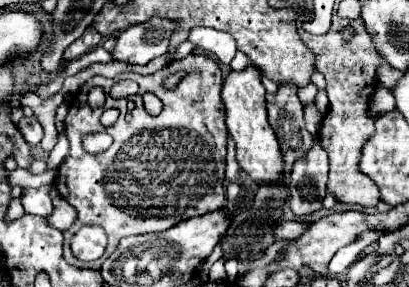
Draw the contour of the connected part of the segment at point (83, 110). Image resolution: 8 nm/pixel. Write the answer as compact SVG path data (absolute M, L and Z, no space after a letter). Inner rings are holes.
M189 54L187 58L173 60L171 64L167 64L165 68L161 68L155 74L149 74L149 76L141 76L141 74L133 74L133 72L123 72L115 78L93 76L79 90L79 94L75 94L75 98L69 102L69 114L65 118L65 132L67 132L67 138L69 138L69 154L59 164L57 176L53 180L55 190L77 210L75 224L69 230L63 232L63 236L65 236L65 242L63 242L65 254L63 256L69 264L79 266L79 268L99 270L101 264L115 252L115 248L119 244L119 238L131 236L131 234L163 232L163 230L173 228L181 220L201 216L201 214L207 214L207 212L213 212L213 210L221 210L225 206L225 190L221 190L221 182L225 178L227 126L225 126L225 106L223 106L223 100L221 100L221 84L223 84L223 72L213 58L203 56L203 54ZM179 70L185 72L185 78L179 82L179 86L175 90L165 90L163 80L169 74L179 72ZM119 80L135 80L139 84L139 92L135 96L125 98L125 100L113 100L109 96L109 90ZM95 86L101 86L107 94L107 102L101 108L91 108L87 104L87 94ZM145 92L153 92L163 102L163 110L161 110L159 116L149 116L147 114L147 110L143 106L143 94ZM129 102L133 102L133 118L127 122L125 112L127 112ZM107 108L117 108L121 112L119 120L113 126L103 126L99 122L99 116ZM87 132L107 132L107 134L111 134L113 136L111 148L107 148L105 152L101 152L97 156L87 154L81 148L81 136L87 134ZM93 224L105 228L105 232L109 236L109 244L107 244L105 254L99 260L81 262L71 254L69 240L81 226L93 226Z

